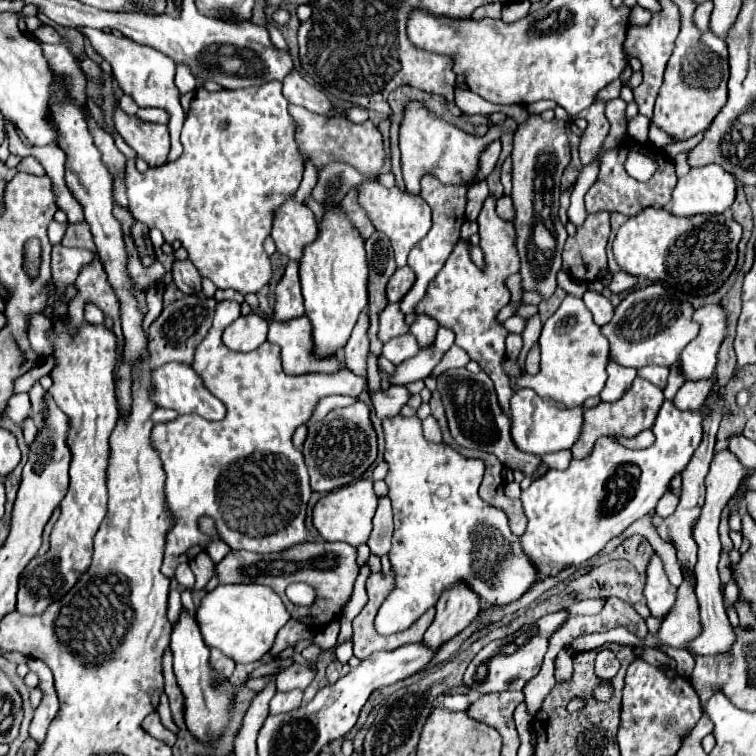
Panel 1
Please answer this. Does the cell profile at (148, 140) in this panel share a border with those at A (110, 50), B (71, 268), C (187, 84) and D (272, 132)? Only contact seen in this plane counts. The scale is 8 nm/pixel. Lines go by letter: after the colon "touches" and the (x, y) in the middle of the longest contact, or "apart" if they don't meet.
A: touches (170, 142)
B: apart
C: apart
D: touches (158, 165)

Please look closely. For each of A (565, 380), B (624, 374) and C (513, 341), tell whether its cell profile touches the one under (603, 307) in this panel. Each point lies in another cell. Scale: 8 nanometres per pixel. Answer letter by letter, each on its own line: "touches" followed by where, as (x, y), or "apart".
A: touches (590, 313)
B: apart
C: apart

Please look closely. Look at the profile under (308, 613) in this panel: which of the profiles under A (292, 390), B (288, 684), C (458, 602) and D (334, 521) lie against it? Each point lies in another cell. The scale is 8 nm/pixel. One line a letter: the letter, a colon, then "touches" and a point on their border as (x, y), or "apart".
A: touches (269, 552)
B: apart
C: apart
D: touches (340, 541)

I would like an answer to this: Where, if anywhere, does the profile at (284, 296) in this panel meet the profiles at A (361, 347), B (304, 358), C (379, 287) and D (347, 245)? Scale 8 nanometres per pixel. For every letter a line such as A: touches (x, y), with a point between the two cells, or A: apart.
A: apart
B: touches (288, 319)
C: apart
D: touches (300, 288)

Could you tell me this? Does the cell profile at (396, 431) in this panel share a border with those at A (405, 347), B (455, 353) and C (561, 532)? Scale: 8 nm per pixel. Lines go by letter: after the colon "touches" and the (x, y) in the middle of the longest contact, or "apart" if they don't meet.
A: apart
B: apart
C: touches (528, 558)

